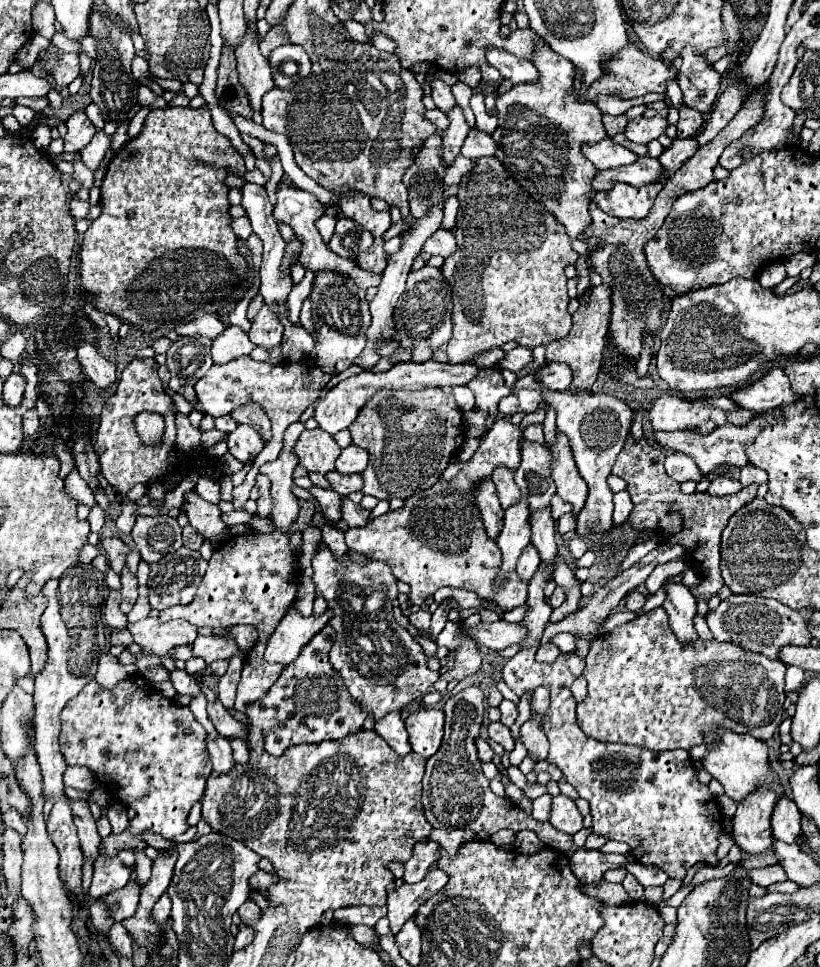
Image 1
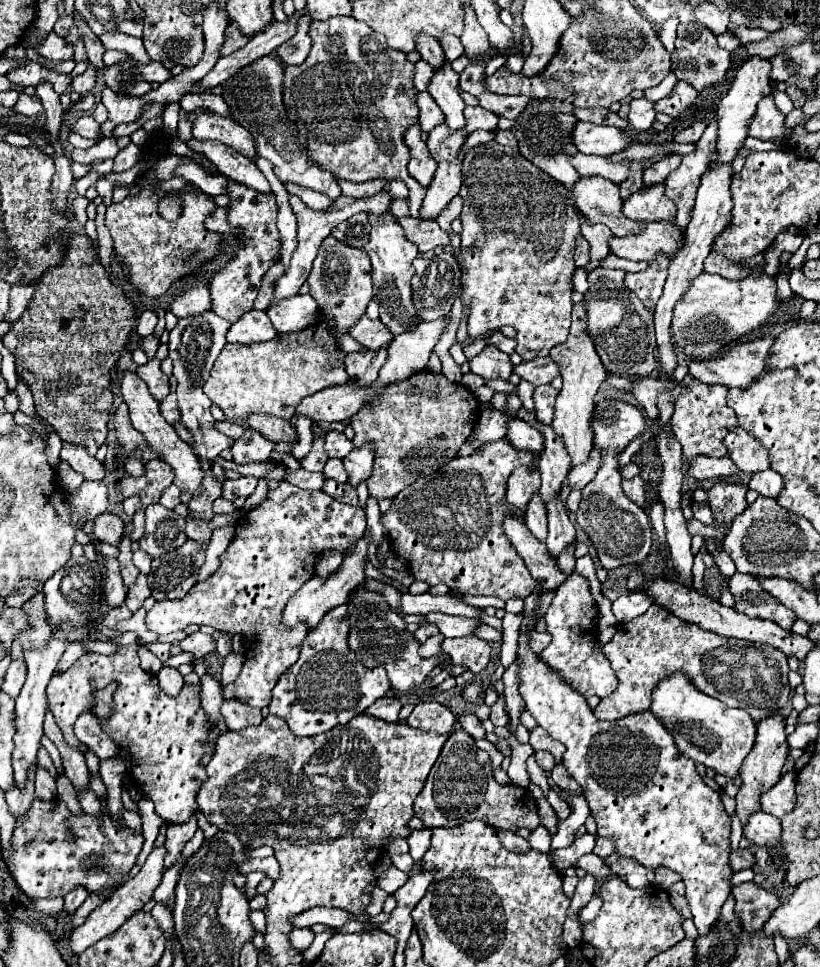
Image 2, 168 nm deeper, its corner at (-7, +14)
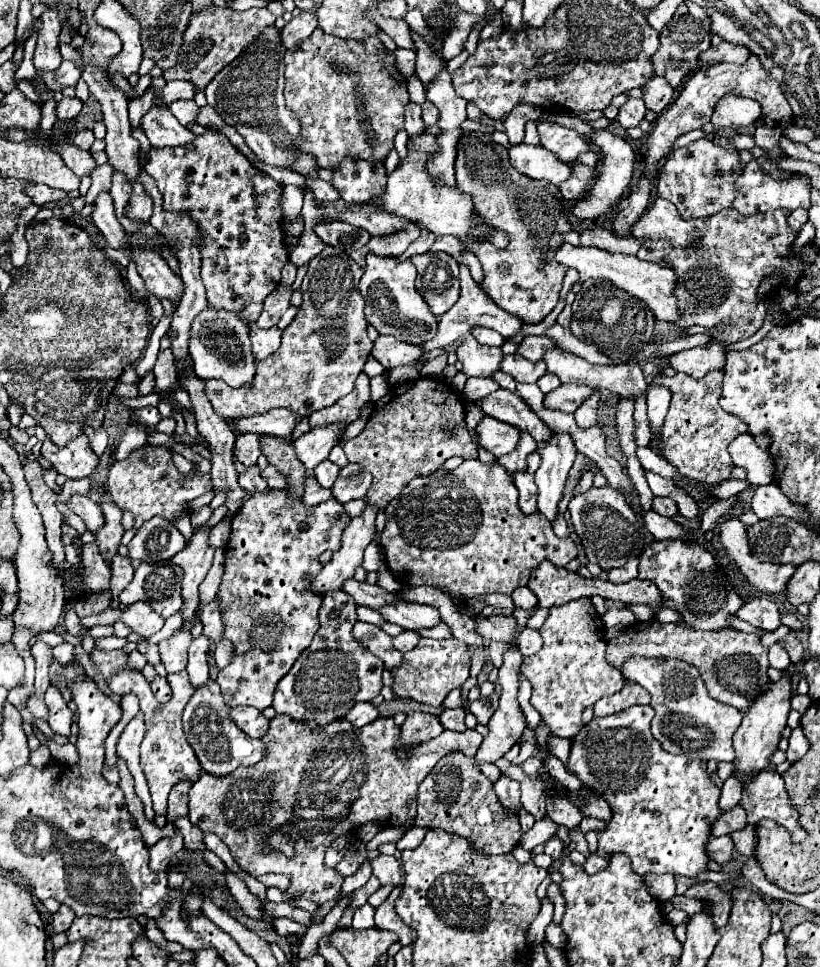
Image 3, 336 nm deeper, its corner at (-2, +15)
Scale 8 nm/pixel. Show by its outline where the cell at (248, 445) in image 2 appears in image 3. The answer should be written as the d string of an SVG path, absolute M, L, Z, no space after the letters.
M257 465L247 467L247 471L239 477L239 485L245 491L251 491L251 493L269 493L269 487L263 481L263 477L259 475L259 467Z

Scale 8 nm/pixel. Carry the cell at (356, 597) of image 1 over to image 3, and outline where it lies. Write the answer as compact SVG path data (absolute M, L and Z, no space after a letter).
M357 621L353 627L353 635L361 645L365 645L365 649L369 649L373 655L383 659L383 663L393 663L393 667L401 663L403 655L397 653L395 649L391 651L391 637L383 633L379 627Z

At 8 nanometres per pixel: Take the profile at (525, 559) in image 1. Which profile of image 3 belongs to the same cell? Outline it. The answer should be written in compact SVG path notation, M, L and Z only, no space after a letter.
M527 471L513 475L515 487L519 489L519 507L523 513L535 513L537 511L537 485L533 481L533 475Z

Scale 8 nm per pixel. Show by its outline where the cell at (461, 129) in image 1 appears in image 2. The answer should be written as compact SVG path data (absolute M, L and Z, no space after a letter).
M444 64L440 70L434 72L434 78L430 82L428 92L436 100L436 104L442 108L446 116L446 126L450 130L462 130L464 120L464 100L460 96L460 76L450 68L450 64Z

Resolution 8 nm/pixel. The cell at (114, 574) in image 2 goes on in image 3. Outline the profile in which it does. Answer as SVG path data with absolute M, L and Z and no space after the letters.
M81 545L79 549L81 555L81 571L83 571L83 581L91 591L103 591L109 587L109 565L97 551L97 547L91 545Z

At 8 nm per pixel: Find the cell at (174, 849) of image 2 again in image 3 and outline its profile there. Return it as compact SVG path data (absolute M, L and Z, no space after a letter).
M179 781L179 785L175 785L169 793L169 811L167 811L167 821L173 823L177 817L187 817L189 813L189 789L191 789L193 781Z

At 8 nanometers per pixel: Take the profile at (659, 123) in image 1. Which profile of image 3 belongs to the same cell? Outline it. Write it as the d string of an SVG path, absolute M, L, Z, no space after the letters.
M627 99L621 107L619 107L619 115L617 115L617 121L621 123L623 129L629 129L629 127L637 127L639 121L645 117L645 105L641 99Z

